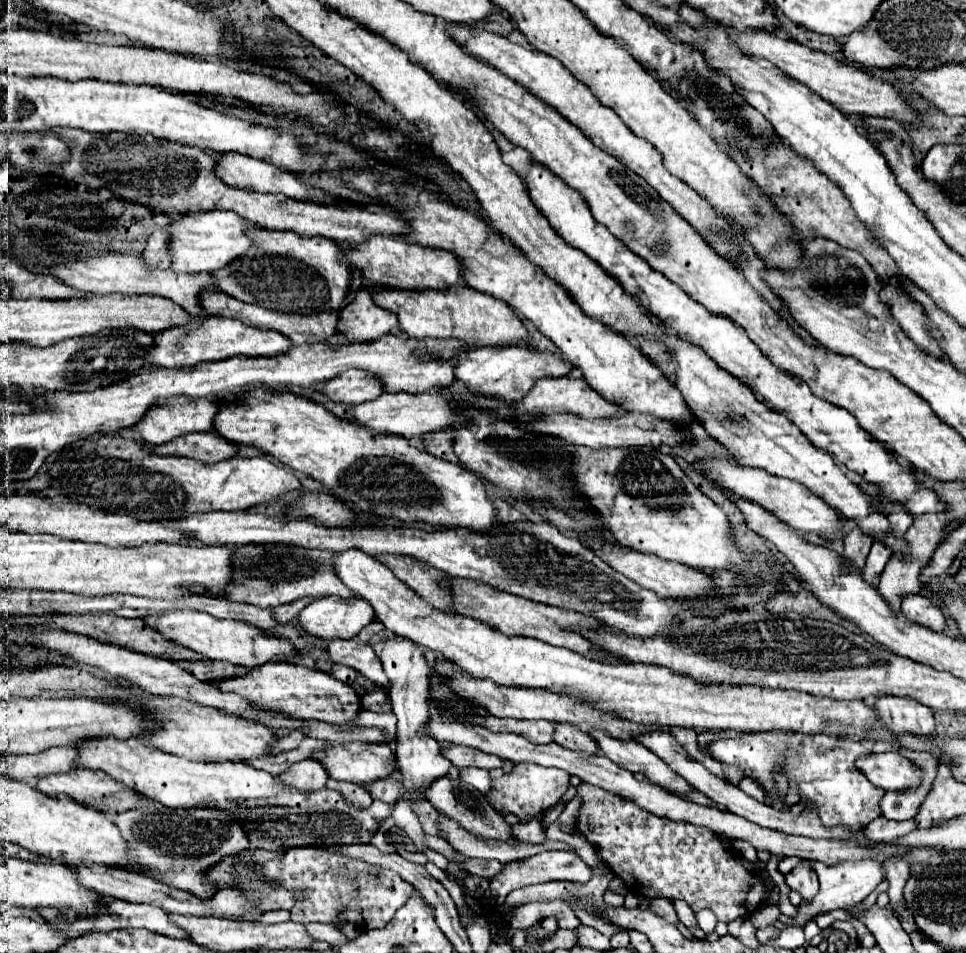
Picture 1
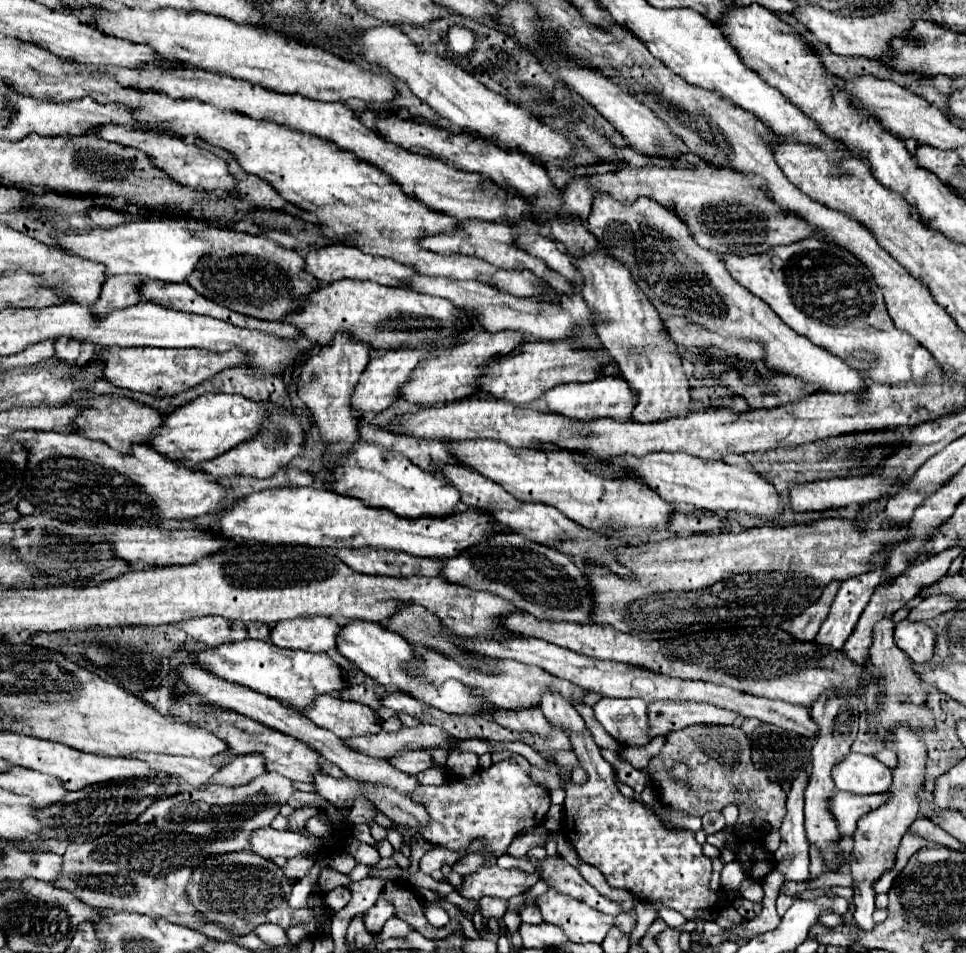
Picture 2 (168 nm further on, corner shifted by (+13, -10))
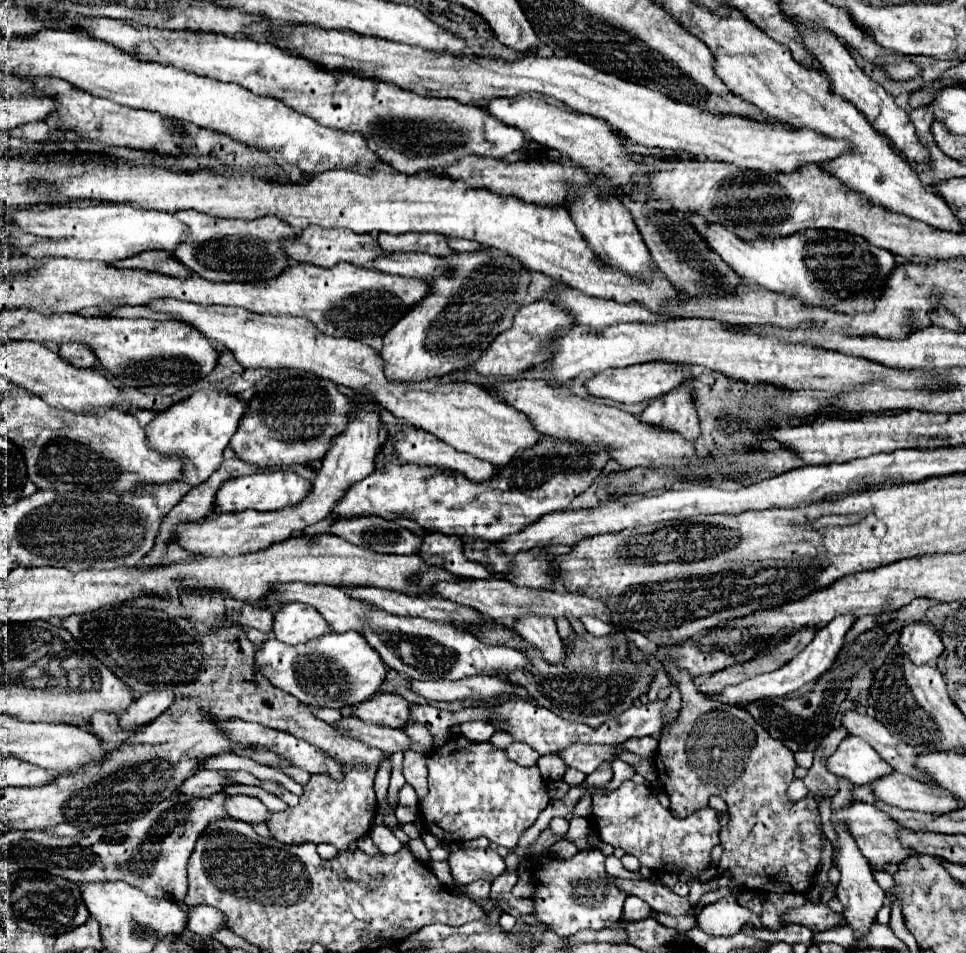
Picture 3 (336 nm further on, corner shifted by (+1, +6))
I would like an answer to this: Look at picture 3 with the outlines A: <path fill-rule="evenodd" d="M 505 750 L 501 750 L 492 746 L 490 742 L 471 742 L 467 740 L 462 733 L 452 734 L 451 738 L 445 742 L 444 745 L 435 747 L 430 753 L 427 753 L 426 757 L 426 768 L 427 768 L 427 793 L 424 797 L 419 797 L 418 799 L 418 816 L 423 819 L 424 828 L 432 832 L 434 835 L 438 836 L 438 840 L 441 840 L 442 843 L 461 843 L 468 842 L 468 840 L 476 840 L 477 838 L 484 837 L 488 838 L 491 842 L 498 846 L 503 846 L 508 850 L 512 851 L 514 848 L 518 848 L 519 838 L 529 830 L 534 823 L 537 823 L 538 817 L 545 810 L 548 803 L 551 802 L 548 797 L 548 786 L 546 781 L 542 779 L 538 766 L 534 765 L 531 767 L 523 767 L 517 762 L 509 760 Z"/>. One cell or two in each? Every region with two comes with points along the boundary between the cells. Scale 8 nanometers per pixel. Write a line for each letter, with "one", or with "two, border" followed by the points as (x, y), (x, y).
A: one

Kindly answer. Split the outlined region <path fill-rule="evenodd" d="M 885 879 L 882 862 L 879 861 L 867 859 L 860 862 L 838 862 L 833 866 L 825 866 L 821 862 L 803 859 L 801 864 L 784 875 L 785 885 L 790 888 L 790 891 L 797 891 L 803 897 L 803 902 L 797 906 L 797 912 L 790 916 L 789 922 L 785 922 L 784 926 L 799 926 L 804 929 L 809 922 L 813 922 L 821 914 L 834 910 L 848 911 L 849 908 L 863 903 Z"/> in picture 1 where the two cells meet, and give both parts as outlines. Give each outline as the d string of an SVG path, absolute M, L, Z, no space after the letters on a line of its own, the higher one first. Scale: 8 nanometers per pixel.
M803 859L801 864L793 868L787 875L784 875L784 881L790 891L797 891L803 897L802 899L806 901L811 901L820 887L817 873L811 861L806 859Z
M870 859L860 862L838 862L833 866L825 866L821 862L811 861L815 872L817 873L820 884L819 891L811 901L803 900L797 906L797 912L790 916L789 922L784 926L796 926L805 928L809 922L813 922L817 916L827 914L834 910L847 910L855 907L871 895L882 881L886 879L882 862L871 861Z

